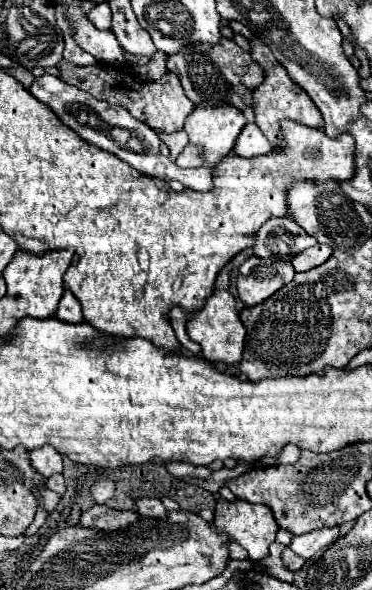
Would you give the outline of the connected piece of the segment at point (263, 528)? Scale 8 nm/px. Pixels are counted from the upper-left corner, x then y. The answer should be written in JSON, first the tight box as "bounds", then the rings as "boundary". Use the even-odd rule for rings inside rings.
{"bounds":[213,499,279,561],"boundary":[[[219,499],[213,523],[217,529],[227,533],[231,541],[245,547],[251,561],[259,561],[269,555],[269,545],[275,541],[279,531],[279,525],[269,507],[253,505],[241,499]]]}

